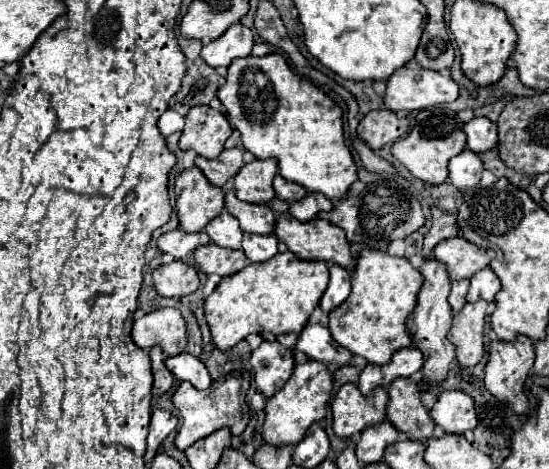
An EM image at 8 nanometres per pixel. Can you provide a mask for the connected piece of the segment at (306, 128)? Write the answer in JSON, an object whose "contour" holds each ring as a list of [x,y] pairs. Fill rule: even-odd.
{"contour":[[[282,54],[238,58],[228,66],[226,84],[216,90],[228,120],[256,158],[276,158],[280,174],[326,198],[340,198],[358,180],[356,164],[344,146],[342,108],[308,78],[292,72]]]}

